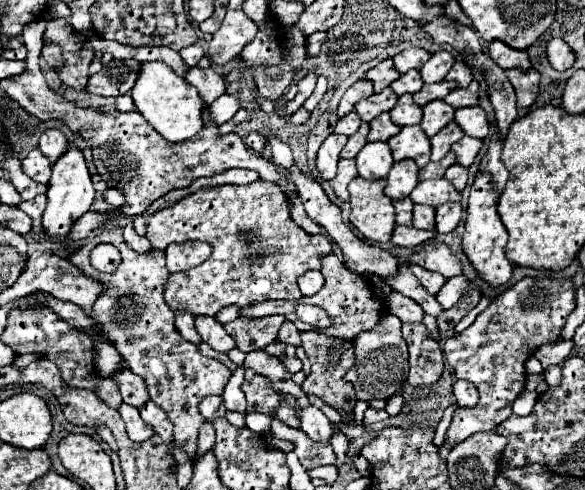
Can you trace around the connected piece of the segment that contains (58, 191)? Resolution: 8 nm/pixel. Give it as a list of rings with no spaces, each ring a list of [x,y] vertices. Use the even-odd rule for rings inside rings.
[[[69,143],[67,151],[55,161],[53,175],[51,175],[51,181],[47,185],[49,203],[47,203],[47,209],[43,213],[45,233],[49,237],[53,237],[55,241],[67,241],[67,231],[69,231],[71,223],[89,211],[93,197],[95,197],[95,189],[93,189],[93,181],[91,181],[83,151],[79,147],[75,147],[73,143]]]

